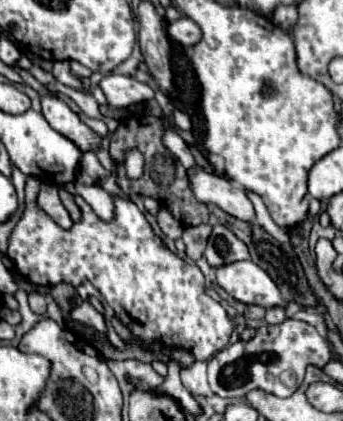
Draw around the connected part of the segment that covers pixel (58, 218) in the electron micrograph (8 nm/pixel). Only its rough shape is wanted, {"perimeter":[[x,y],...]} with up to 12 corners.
{"perimeter":[[42,182],[38,208],[58,226],[70,228],[72,218],[58,198],[54,184]]}

